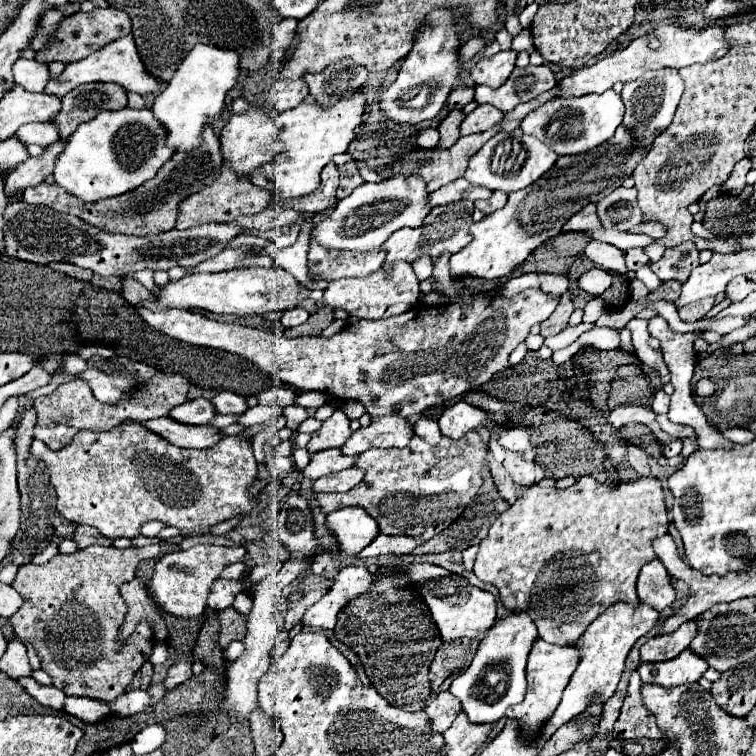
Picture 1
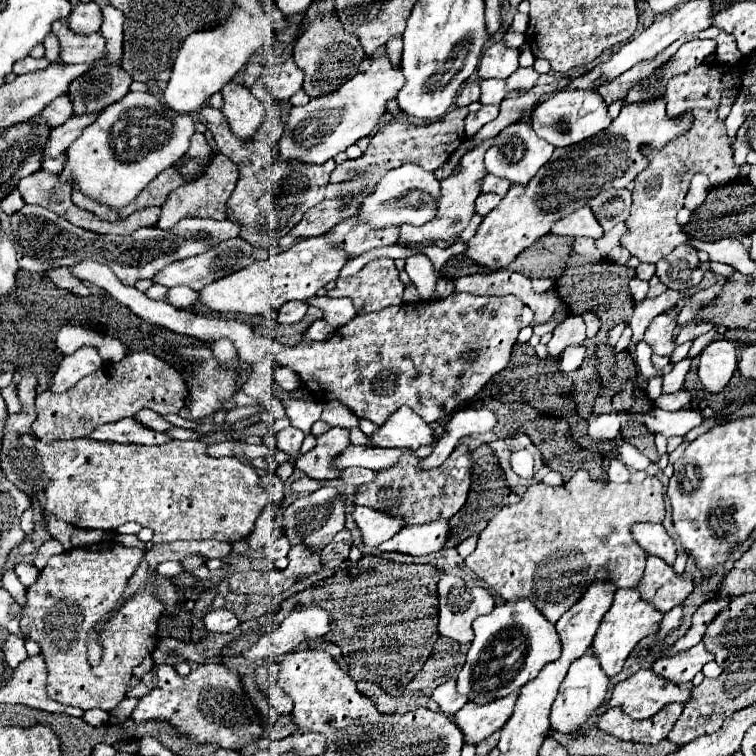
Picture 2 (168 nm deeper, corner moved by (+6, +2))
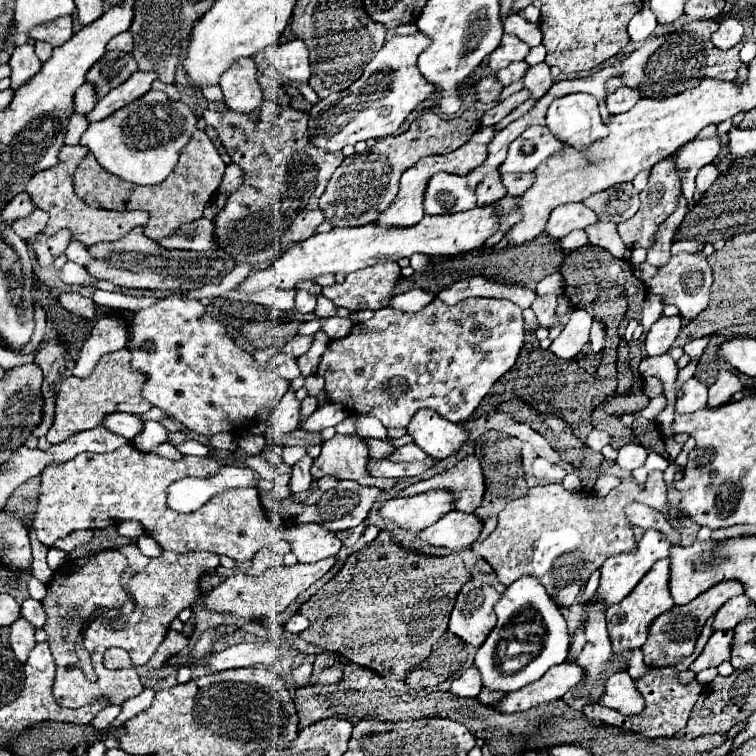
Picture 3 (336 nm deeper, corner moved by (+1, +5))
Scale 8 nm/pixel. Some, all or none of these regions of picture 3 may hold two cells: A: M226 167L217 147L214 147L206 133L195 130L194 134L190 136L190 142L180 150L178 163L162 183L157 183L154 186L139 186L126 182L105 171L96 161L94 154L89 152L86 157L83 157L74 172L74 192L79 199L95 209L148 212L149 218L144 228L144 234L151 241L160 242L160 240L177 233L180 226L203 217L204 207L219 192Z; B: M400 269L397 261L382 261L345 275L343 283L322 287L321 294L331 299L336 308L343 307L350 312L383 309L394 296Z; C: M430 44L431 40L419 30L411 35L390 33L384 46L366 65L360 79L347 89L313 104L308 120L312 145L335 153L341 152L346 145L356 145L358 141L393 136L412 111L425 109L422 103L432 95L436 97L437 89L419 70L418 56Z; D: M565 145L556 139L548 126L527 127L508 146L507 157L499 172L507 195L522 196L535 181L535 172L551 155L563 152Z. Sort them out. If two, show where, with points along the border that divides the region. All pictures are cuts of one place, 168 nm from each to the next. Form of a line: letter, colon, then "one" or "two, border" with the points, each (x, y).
A: one
B: one
C: one
D: two, border (534, 172), (505, 172), (501, 174)

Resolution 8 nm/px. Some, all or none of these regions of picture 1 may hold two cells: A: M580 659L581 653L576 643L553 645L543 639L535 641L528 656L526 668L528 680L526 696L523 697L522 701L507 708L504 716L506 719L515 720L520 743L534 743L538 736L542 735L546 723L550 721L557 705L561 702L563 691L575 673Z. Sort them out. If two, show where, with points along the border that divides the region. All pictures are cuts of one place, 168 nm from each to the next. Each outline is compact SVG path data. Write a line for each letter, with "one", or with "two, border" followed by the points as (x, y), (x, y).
A: one

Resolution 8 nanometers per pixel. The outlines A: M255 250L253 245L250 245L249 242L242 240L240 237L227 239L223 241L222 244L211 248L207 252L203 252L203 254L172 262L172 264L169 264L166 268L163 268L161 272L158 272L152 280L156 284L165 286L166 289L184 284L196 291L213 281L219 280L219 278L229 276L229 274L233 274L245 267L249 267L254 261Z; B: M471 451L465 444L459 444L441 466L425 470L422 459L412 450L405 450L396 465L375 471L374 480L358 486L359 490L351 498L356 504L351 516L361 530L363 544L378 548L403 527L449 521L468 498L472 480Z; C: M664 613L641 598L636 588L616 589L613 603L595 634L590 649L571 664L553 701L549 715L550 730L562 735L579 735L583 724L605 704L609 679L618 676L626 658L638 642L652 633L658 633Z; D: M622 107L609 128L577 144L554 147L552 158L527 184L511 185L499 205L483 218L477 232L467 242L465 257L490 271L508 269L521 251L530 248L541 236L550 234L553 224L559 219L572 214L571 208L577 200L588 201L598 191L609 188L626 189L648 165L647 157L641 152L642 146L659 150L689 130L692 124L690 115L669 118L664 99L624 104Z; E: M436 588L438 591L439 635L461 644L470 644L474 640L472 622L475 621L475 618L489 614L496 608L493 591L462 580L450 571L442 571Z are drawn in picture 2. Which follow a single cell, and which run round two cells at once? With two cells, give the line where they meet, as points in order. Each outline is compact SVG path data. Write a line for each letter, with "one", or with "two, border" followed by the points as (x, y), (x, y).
A: one
B: two, border (356, 505), (367, 505), (373, 509), (396, 516), (404, 526)
C: two, border (590, 648), (592, 656), (609, 678)
D: one
E: one

